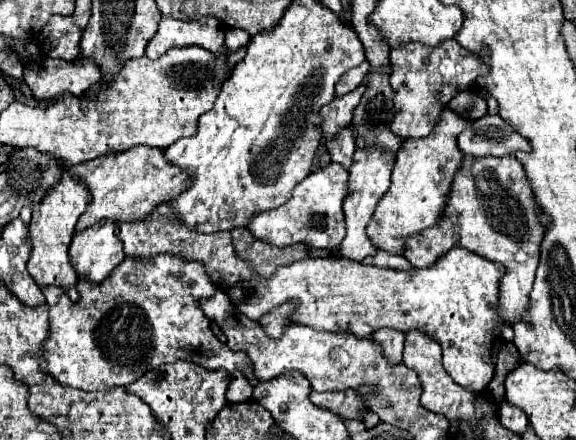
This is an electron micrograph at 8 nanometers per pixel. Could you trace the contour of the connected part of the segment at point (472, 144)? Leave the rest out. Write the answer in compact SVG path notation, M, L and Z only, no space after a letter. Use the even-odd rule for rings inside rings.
M484 115L458 135L458 149L474 157L504 157L526 147L530 147L530 143L526 143L518 131L506 127L500 115Z

